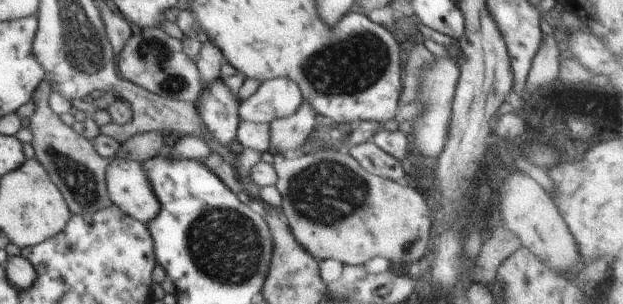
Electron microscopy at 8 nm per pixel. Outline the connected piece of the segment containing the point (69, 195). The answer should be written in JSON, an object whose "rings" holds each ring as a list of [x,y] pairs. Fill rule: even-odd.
{"rings":[[[39,85],[33,95],[35,113],[29,118],[29,129],[33,133],[31,144],[36,160],[43,165],[53,184],[61,191],[72,215],[95,213],[103,207],[109,207],[112,202],[107,190],[106,175],[107,167],[115,157],[101,157],[93,142],[61,121],[49,106],[50,89],[51,87]]]}

